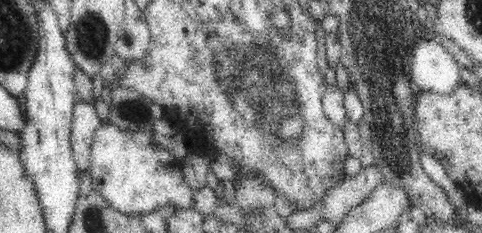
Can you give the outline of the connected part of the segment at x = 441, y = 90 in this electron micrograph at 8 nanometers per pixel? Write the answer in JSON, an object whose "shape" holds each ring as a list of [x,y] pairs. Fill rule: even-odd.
{"shape":[[[434,39],[418,40],[407,66],[409,78],[419,91],[428,90],[439,96],[449,96],[463,83],[458,60]]]}

